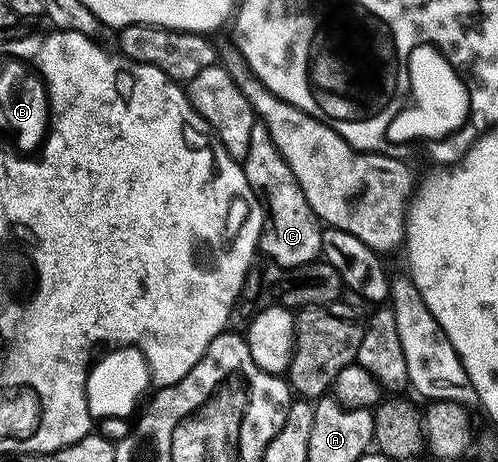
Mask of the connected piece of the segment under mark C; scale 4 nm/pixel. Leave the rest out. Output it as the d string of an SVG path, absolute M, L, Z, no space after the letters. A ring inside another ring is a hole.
M260 120L254 121L251 128L251 145L247 148L243 165L250 186L256 190L265 207L260 253L265 253L269 257L266 259L278 266L306 266L308 262L318 261L322 223L315 216L311 204L307 204L307 196L303 196L303 188L299 188L299 180L295 180L295 172L291 172L291 168L287 168L287 160L279 156L279 148L275 148L271 132L267 132Z

